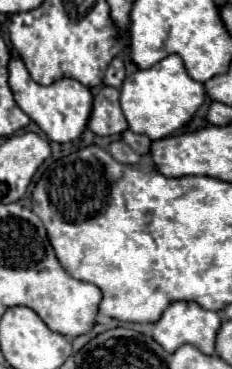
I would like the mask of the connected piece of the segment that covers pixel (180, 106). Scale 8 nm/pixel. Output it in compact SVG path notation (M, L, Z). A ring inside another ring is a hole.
M168 56L156 66L136 70L120 88L120 106L128 120L128 126L136 134L146 134L152 140L160 140L180 126L184 126L204 102L204 84L192 80L182 64L180 56Z

